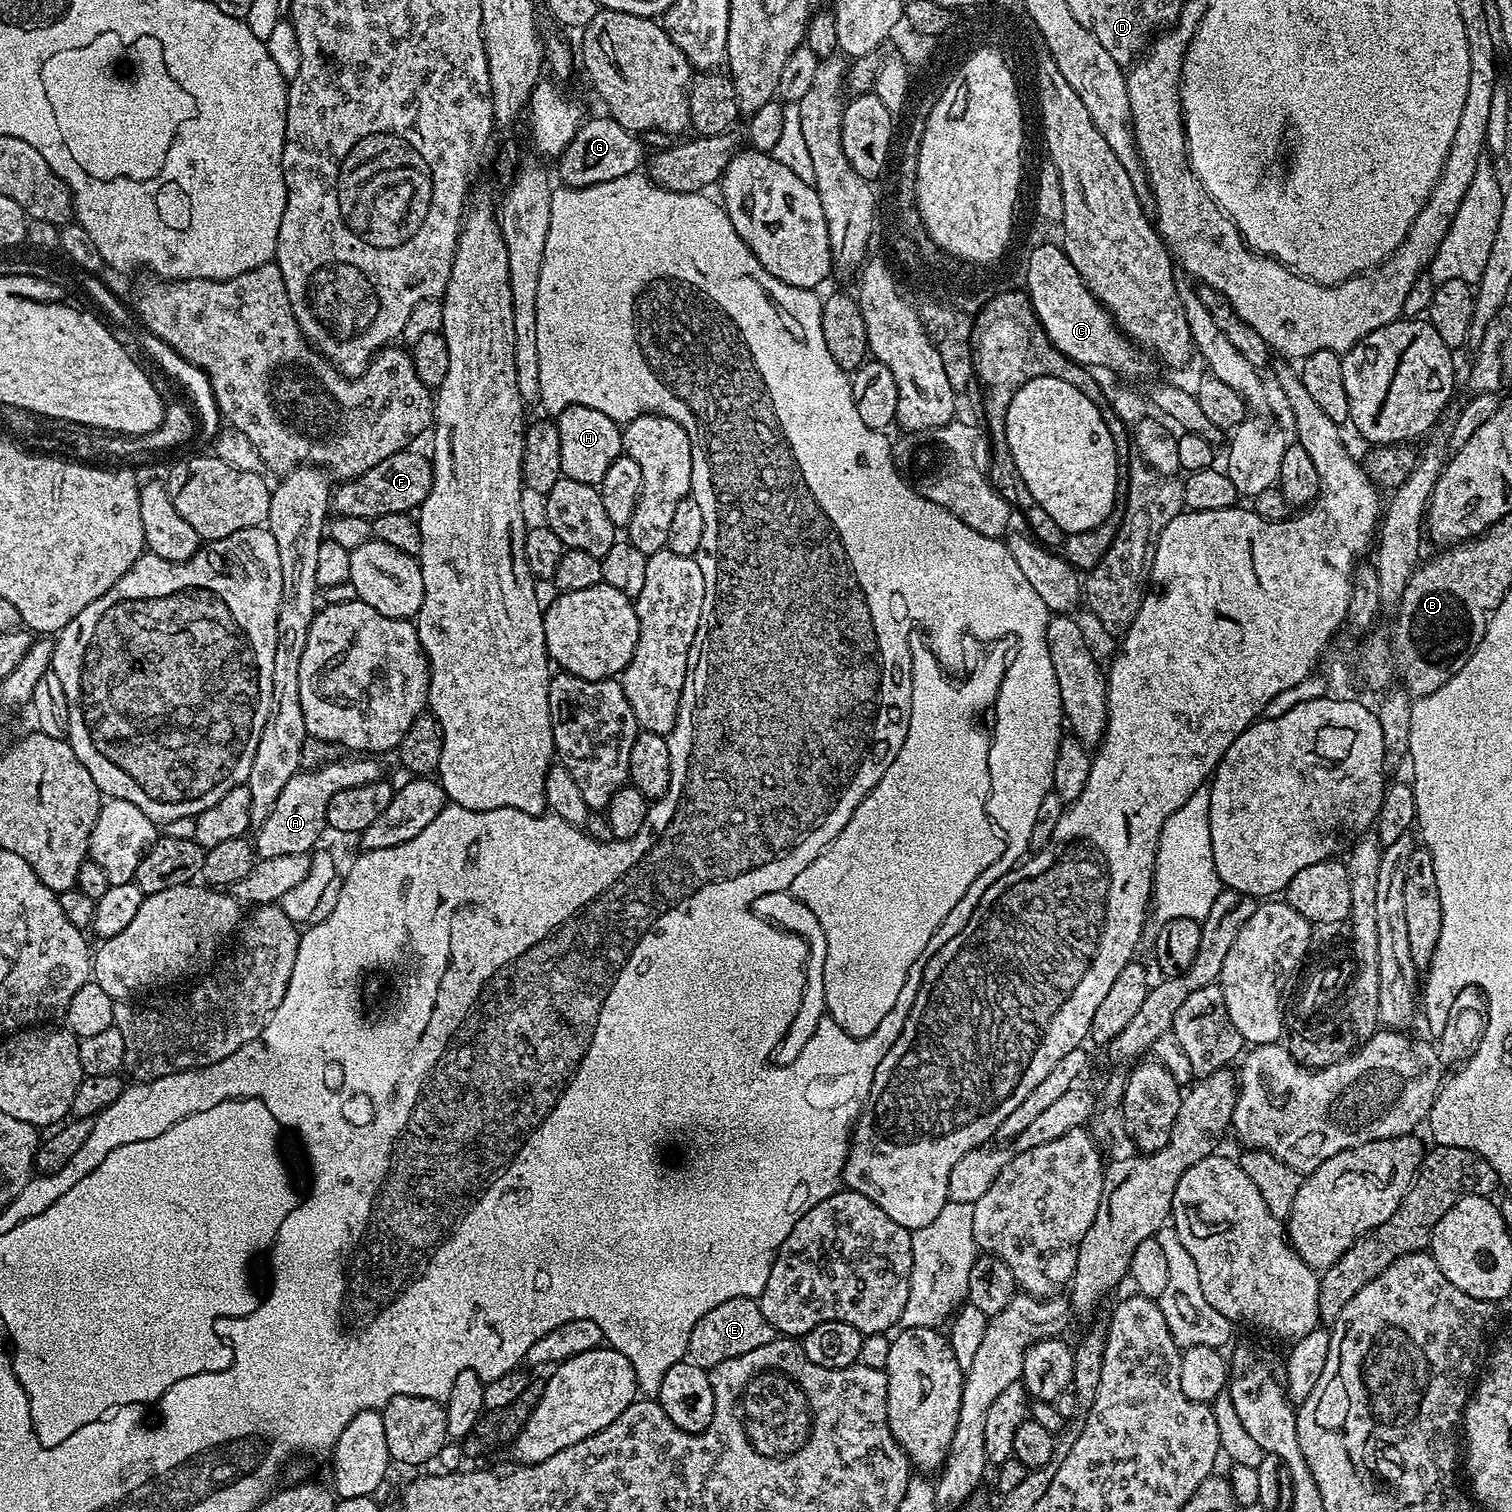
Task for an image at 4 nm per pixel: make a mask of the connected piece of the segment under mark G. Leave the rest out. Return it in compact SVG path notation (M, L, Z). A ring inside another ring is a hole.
M601 114L585 119L574 134L574 138L566 146L566 150L558 157L560 176L570 188L585 188L598 182L614 182L614 178L629 176L632 172L640 172L645 163L644 144L639 135L627 132L612 117Z

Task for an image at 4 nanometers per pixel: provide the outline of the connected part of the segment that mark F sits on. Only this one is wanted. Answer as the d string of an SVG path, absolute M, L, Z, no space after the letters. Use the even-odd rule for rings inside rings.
M411 449L395 452L390 458L378 462L364 474L358 474L353 480L343 481L332 493L330 508L336 516L350 518L382 517L384 514L411 513L419 509L430 492L433 484L432 464L429 457Z

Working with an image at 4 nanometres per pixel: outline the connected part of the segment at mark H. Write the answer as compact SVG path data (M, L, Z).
M571 404L555 417L558 438L562 441L562 475L574 482L586 482L599 486L614 458L624 451L621 425L606 418L602 410L590 410L590 406Z

